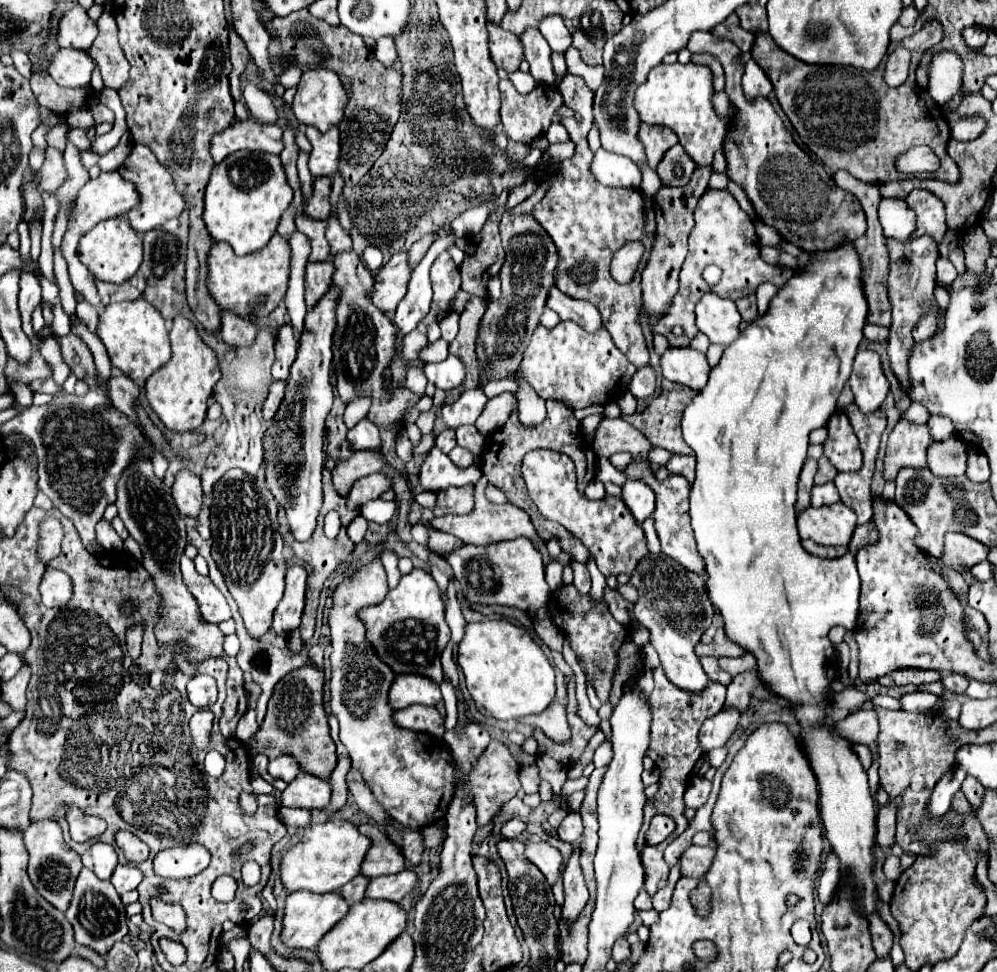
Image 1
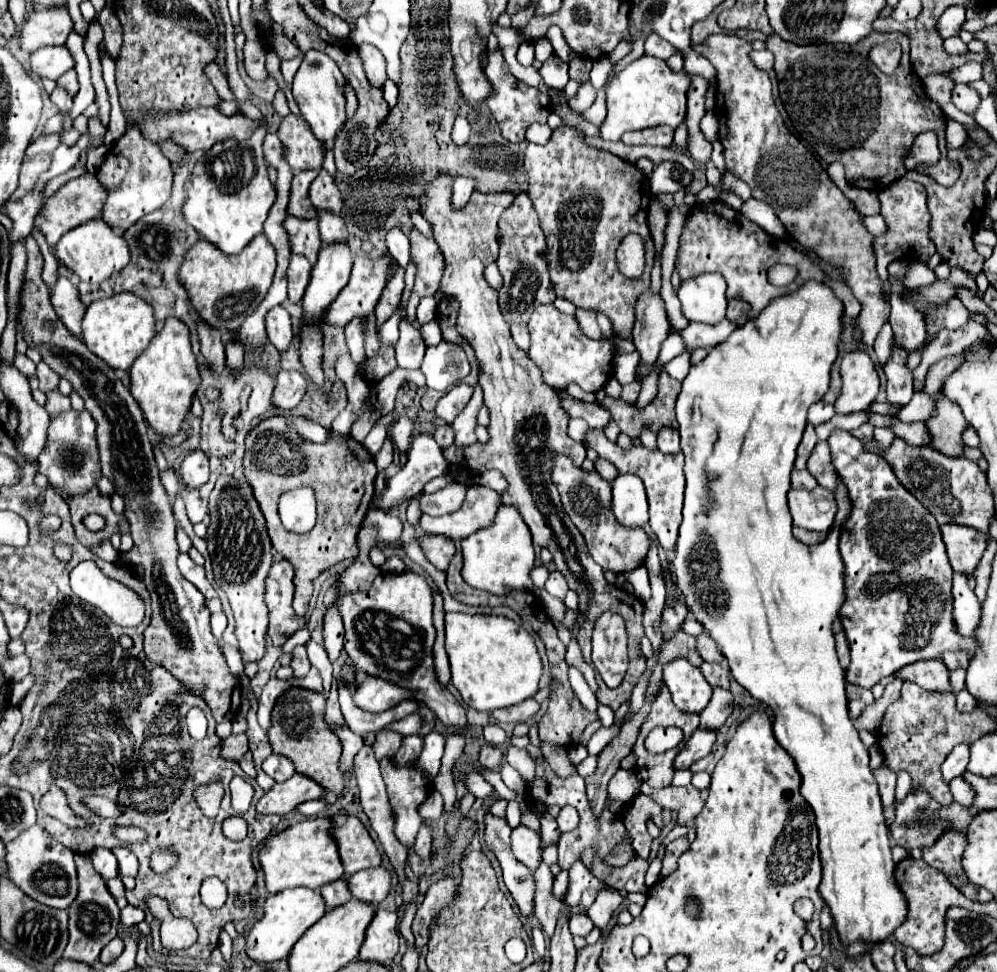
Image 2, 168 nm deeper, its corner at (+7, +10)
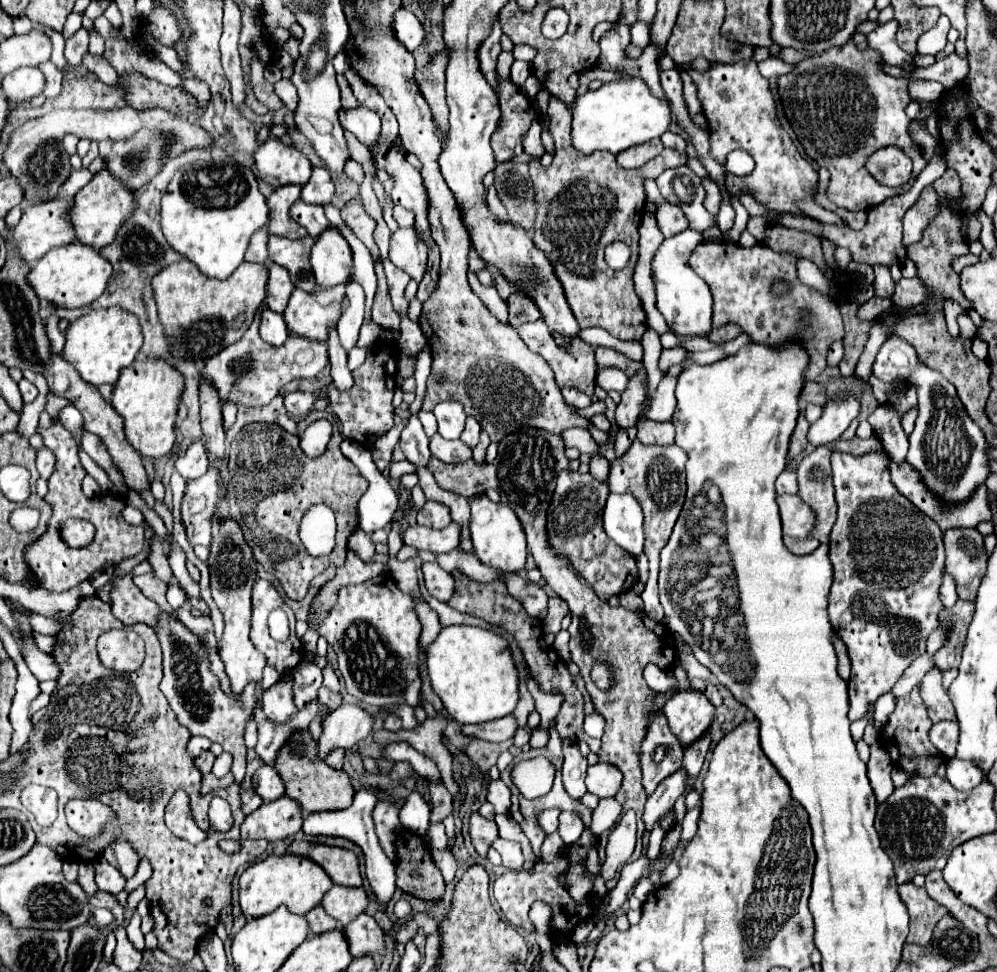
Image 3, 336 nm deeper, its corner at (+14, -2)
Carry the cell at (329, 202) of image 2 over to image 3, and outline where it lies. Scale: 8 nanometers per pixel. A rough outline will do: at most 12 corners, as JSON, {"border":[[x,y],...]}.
{"border":[[314,166],[302,188],[308,204],[326,204],[334,184],[326,168]]}

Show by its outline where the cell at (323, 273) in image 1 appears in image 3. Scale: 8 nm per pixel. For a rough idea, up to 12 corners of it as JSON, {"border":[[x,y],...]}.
{"border":[[268,264],[266,304],[282,314],[292,294],[288,272]]}

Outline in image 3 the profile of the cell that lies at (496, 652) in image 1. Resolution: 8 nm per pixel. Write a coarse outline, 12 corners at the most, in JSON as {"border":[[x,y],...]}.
{"border":[[446,626],[428,678],[448,714],[482,724],[514,712],[508,642]]}

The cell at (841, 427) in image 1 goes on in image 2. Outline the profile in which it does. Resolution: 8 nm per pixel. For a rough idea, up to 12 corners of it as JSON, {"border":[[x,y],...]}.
{"border":[[847,430],[829,436],[847,680],[979,650],[939,526]]}

